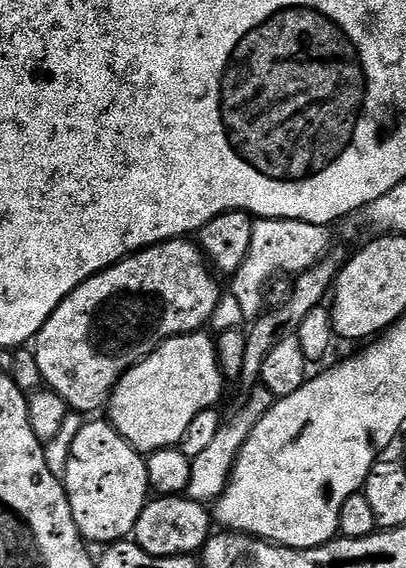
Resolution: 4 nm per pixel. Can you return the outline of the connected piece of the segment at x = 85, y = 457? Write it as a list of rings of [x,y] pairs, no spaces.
[[[105,419],[83,423],[80,434],[76,434],[76,442],[72,442],[72,454],[68,454],[64,483],[66,497],[72,506],[72,518],[76,518],[83,540],[91,545],[109,546],[127,539],[152,492],[143,453],[136,451]]]

